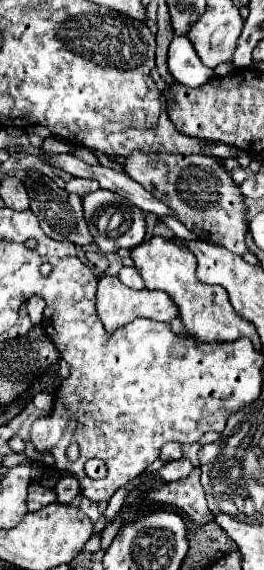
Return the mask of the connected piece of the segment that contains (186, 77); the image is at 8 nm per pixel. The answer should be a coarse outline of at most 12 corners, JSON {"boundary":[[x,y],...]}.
{"boundary":[[174,36],[168,50],[170,74],[196,88],[214,78],[188,36]]}

